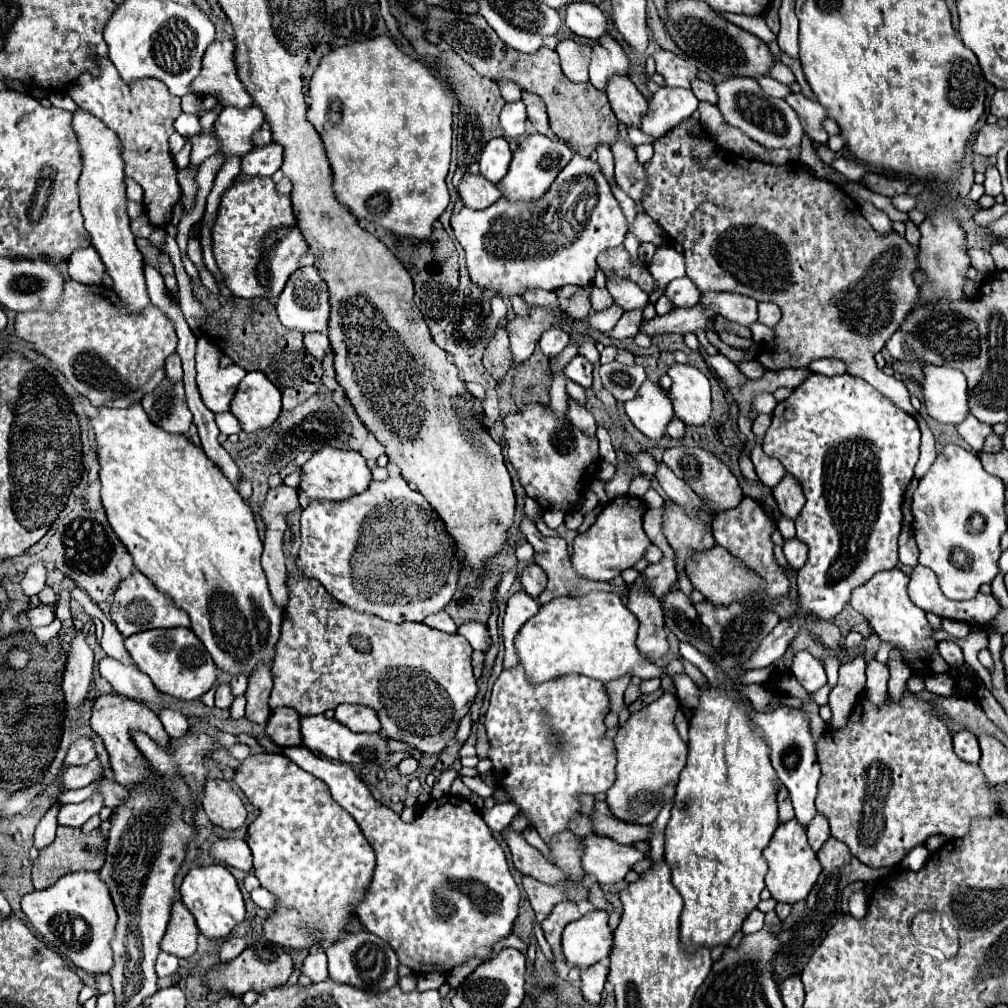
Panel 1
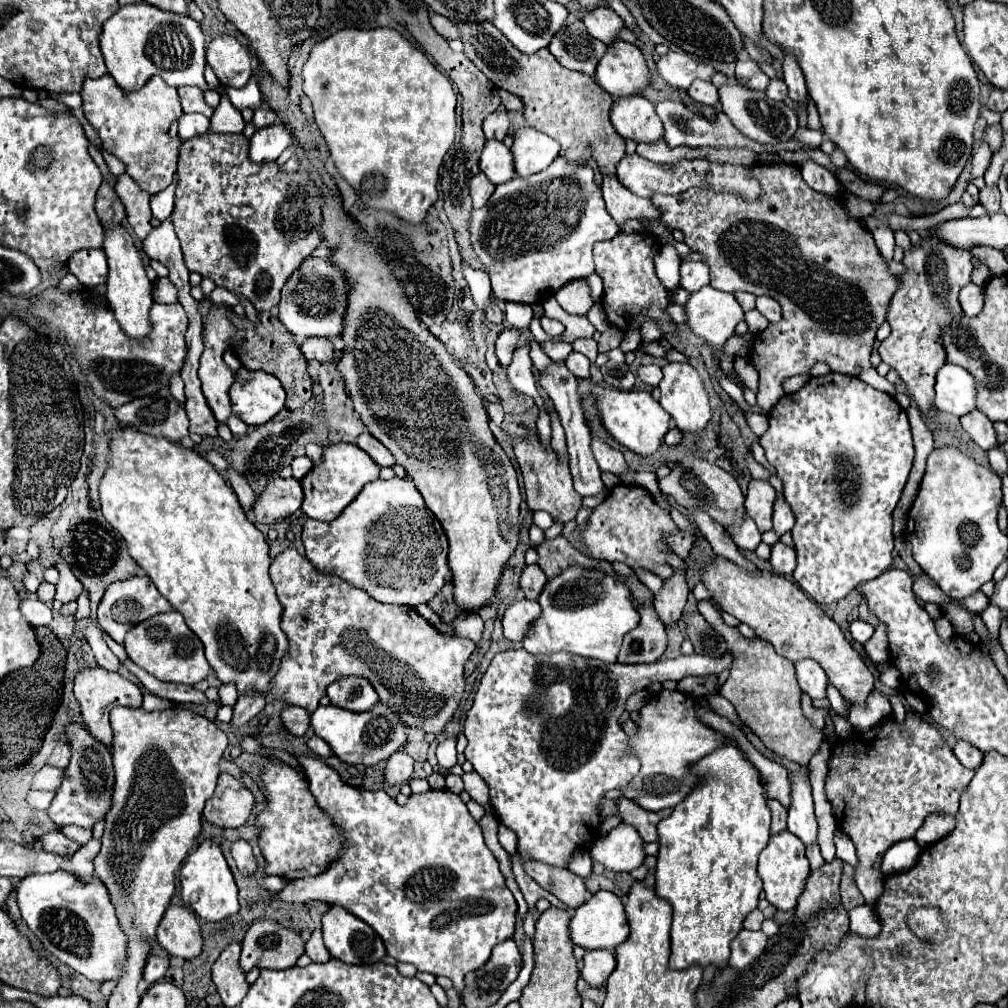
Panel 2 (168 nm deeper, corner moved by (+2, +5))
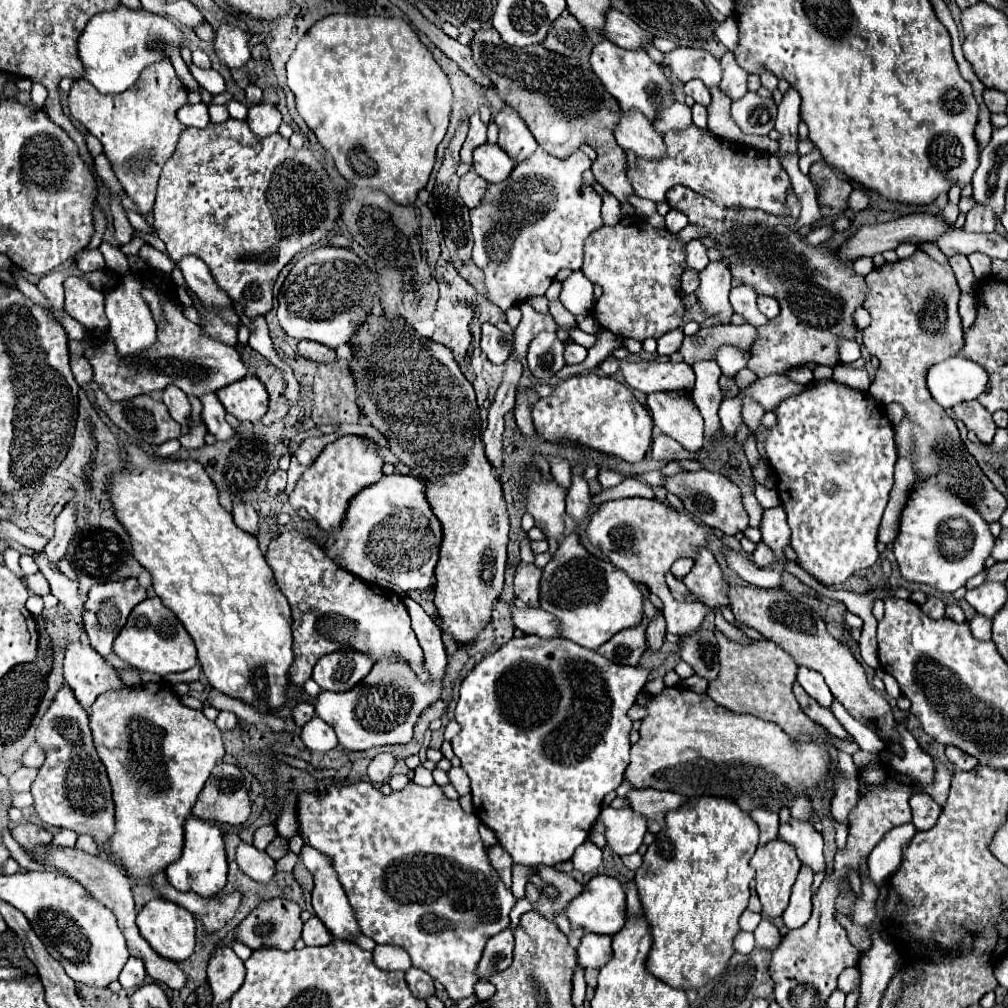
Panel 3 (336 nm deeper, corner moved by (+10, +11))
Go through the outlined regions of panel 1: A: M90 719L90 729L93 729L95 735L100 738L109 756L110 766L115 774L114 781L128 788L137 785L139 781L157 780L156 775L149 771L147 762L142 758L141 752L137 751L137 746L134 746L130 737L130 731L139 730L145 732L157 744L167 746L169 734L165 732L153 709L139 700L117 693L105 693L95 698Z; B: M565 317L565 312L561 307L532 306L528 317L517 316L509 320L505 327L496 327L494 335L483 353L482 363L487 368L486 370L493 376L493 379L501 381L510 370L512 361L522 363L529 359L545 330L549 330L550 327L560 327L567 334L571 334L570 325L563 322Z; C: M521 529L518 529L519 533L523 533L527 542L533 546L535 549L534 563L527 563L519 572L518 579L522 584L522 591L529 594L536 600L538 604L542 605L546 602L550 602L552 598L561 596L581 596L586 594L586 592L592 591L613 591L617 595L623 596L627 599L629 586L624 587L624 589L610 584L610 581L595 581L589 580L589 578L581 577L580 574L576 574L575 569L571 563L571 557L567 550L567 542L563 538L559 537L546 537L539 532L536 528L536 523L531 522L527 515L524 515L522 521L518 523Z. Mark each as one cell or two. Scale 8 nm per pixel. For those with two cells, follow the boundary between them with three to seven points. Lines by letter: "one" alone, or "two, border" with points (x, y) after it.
A: one
B: two, border (505, 327), (509, 344), (512, 360)
C: two, border (533, 563), (536, 563), (547, 577), (546, 585), (536, 599)

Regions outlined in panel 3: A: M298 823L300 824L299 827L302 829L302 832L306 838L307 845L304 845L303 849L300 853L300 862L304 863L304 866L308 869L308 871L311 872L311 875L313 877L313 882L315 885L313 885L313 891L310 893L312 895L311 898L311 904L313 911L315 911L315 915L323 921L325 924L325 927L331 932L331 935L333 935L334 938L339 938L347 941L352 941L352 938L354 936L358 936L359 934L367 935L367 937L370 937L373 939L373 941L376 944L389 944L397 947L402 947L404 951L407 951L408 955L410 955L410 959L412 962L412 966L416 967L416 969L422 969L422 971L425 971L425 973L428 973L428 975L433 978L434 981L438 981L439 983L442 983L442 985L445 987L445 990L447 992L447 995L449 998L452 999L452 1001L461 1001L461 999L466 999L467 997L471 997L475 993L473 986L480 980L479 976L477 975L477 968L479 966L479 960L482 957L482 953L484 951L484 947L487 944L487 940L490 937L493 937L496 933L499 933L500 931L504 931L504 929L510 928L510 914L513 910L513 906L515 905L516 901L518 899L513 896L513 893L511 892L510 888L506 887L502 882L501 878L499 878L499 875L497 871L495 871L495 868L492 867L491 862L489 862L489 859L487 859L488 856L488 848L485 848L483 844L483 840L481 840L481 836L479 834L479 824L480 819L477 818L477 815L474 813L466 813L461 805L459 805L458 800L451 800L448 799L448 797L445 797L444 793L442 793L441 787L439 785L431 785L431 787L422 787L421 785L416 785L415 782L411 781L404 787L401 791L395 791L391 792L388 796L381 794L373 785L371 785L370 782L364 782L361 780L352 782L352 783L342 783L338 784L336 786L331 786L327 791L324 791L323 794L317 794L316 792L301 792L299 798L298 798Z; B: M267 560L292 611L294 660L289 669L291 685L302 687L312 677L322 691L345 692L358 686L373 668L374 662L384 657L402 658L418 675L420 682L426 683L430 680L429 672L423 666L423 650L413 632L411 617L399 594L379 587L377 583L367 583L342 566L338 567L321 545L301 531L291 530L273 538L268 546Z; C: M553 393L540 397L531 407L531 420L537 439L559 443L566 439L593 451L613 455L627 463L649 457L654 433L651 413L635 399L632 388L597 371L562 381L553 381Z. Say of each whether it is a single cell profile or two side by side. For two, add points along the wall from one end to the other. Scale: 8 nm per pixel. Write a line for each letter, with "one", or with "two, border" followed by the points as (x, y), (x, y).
A: two, border (307, 844), (320, 850), (330, 859), (361, 933)
B: two, border (373, 662), (360, 650), (333, 650), (321, 657), (312, 666), (312, 676)
C: one

